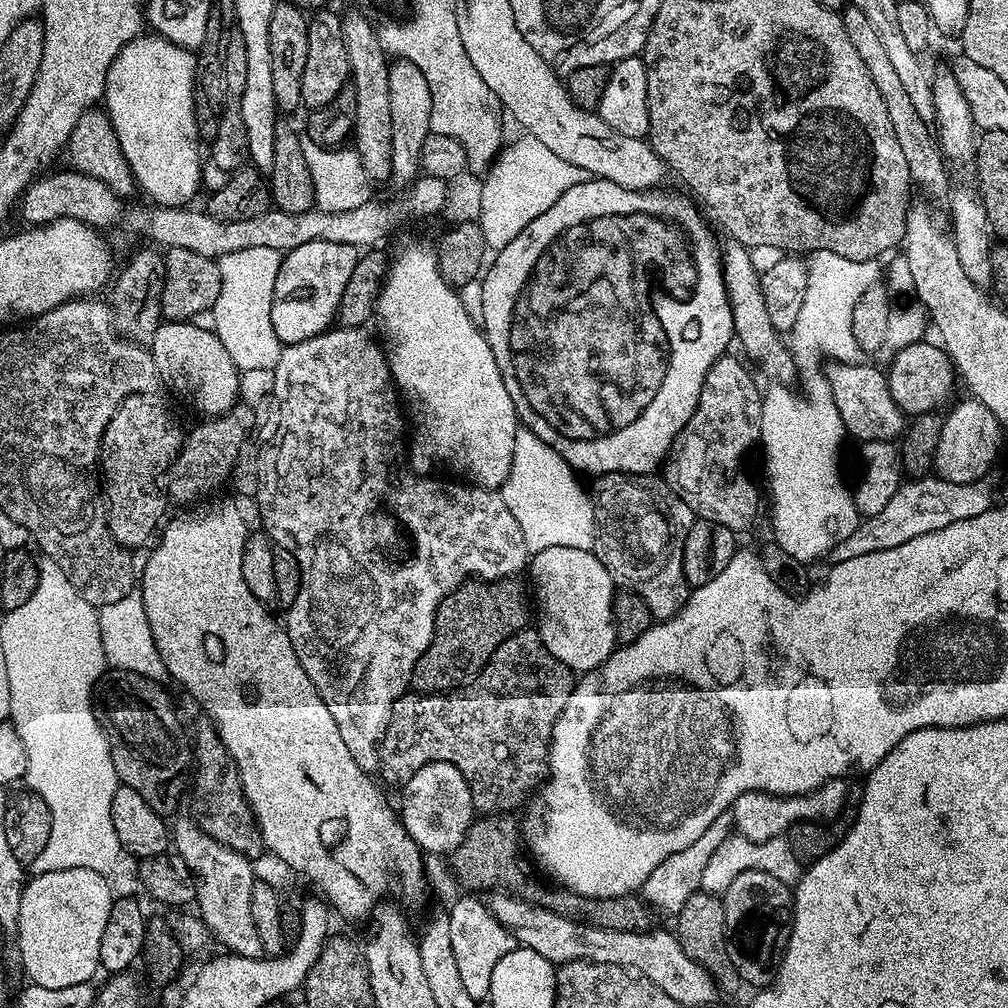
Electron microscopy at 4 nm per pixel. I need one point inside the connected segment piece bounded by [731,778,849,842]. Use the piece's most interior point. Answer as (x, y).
(756, 815)

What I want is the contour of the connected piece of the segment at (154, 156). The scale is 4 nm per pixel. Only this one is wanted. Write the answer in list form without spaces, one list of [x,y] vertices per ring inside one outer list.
[[[137,34],[133,36],[128,44],[122,46],[122,50],[114,58],[114,62],[108,71],[108,81],[104,87],[102,100],[103,103],[108,103],[106,105],[108,117],[112,119],[116,137],[122,146],[122,154],[128,159],[128,164],[132,167],[132,175],[139,191],[141,188],[152,199],[151,203],[153,205],[162,208],[182,208],[193,203],[192,199],[195,198],[196,191],[200,188],[200,147],[202,147],[202,141],[200,139],[200,132],[196,128],[196,106],[198,103],[196,96],[196,60],[192,57],[195,55],[181,44],[170,42],[165,36],[159,34],[151,35],[143,36],[143,34]]]

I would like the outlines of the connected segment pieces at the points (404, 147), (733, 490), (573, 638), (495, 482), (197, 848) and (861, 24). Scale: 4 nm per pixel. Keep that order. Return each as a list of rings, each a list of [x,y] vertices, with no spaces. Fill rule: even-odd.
[[[397,59],[389,67],[390,102],[392,103],[392,121],[394,134],[392,135],[392,175],[391,183],[407,186],[421,175],[420,155],[422,142],[430,134],[430,86],[426,78],[422,78],[422,70],[408,60]]]
[[[725,354],[719,356],[714,362],[714,366],[710,368],[706,374],[706,382],[702,386],[702,394],[698,406],[694,410],[694,414],[690,418],[690,422],[686,422],[686,426],[676,436],[675,442],[672,443],[670,449],[670,458],[665,459],[662,465],[662,479],[668,483],[670,490],[674,490],[684,501],[686,506],[690,506],[693,517],[701,520],[709,520],[711,524],[721,524],[726,526],[731,532],[737,534],[743,533],[743,528],[748,528],[756,520],[756,515],[760,512],[760,492],[756,489],[754,481],[748,477],[748,472],[744,469],[744,459],[748,456],[748,451],[753,447],[754,449],[760,443],[760,427],[762,426],[762,388],[756,385],[756,380],[747,372],[746,369],[740,365],[741,357],[739,355]]]
[[[550,546],[533,553],[528,574],[534,582],[534,600],[540,608],[538,631],[546,648],[564,665],[580,674],[604,664],[618,642],[612,618],[616,585],[596,554],[591,549]]]
[[[418,244],[402,253],[400,253],[392,262],[387,265],[386,268],[386,275],[384,277],[384,286],[380,290],[380,297],[376,299],[376,310],[375,315],[378,317],[380,316],[380,324],[382,327],[384,327],[384,336],[386,339],[388,339],[388,344],[386,343],[386,355],[388,358],[388,364],[389,367],[392,370],[392,378],[393,381],[397,387],[397,389],[403,390],[404,388],[406,391],[409,392],[410,395],[413,396],[412,400],[412,408],[414,411],[416,411],[416,441],[411,441],[410,444],[410,464],[413,469],[417,473],[420,474],[428,474],[431,473],[433,470],[432,467],[435,466],[436,460],[441,460],[444,464],[453,464],[454,467],[457,468],[458,471],[461,472],[461,477],[467,478],[471,483],[482,487],[482,488],[491,488],[493,490],[499,489],[500,485],[504,484],[506,482],[506,478],[508,477],[508,474],[510,472],[510,466],[512,465],[512,455],[514,454],[514,438],[516,437],[516,429],[518,427],[518,417],[516,415],[516,407],[514,406],[514,402],[510,398],[510,394],[506,390],[506,382],[502,378],[502,374],[498,370],[498,362],[494,362],[494,354],[490,350],[490,346],[488,345],[488,337],[484,335],[483,331],[478,327],[477,321],[474,319],[474,317],[471,316],[471,314],[468,313],[466,310],[466,306],[462,306],[462,302],[460,301],[460,294],[457,289],[453,288],[451,284],[446,283],[446,281],[442,278],[442,274],[438,270],[438,266],[436,265],[436,252],[434,251],[433,245],[432,248],[428,244]]]
[[[184,820],[174,828],[174,848],[184,855],[183,863],[192,871],[198,881],[198,915],[204,924],[207,925],[211,935],[216,936],[225,944],[227,951],[233,956],[245,956],[246,958],[261,959],[264,956],[262,938],[258,938],[258,926],[254,922],[252,913],[252,895],[254,886],[258,883],[258,876],[252,869],[253,861],[241,852],[235,852],[230,846],[218,842],[199,823]]]
[[[848,6],[843,9],[842,15],[846,34],[850,42],[854,42],[854,50],[858,50],[862,62],[866,62],[866,70],[870,70],[870,78],[874,78],[874,86],[878,86],[878,94],[882,94],[882,102],[886,102],[886,114],[890,114],[890,126],[894,126],[898,146],[902,146],[902,154],[906,157],[906,166],[910,166],[910,174],[915,187],[919,191],[921,188],[929,196],[927,197],[929,201],[947,201],[950,183],[948,184],[946,157],[941,152],[941,147],[929,121],[918,118],[918,110],[914,110],[914,105],[911,104],[910,97],[906,95],[906,89],[903,88],[899,75],[894,70],[894,65],[890,63],[890,58],[886,55],[882,41],[878,39],[878,30],[874,30],[870,18],[866,18],[862,10]]]

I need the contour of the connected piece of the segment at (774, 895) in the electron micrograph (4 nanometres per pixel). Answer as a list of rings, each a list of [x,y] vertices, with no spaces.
[[[747,868],[722,893],[724,901],[724,939],[730,962],[745,985],[767,986],[773,983],[776,970],[788,946],[790,921],[794,911],[794,892],[774,874]]]

